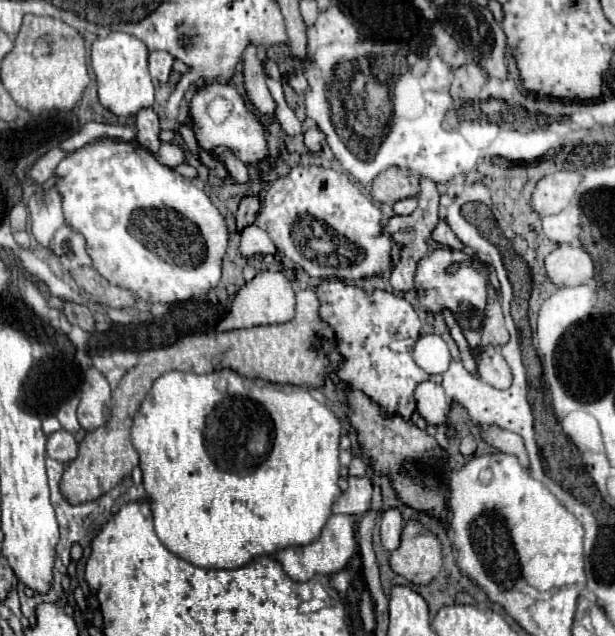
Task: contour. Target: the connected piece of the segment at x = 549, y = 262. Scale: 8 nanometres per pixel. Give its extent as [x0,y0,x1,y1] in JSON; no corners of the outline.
[544,246,594,286]

